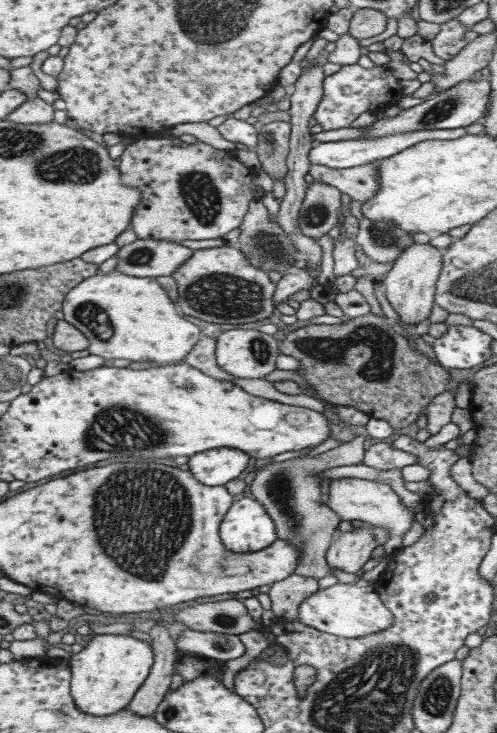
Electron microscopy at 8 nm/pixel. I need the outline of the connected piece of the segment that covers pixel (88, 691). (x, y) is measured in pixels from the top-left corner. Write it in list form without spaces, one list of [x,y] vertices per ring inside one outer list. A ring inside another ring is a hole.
[[[112,633],[94,635],[88,645],[68,660],[71,666],[71,695],[74,704],[86,714],[98,715],[99,717],[113,715],[128,706],[134,693],[146,680],[154,662],[153,646],[131,635]]]

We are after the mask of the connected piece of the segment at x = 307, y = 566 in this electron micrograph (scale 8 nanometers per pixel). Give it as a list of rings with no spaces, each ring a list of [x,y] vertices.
[[[354,436],[352,441],[317,456],[269,463],[255,476],[250,486],[251,494],[262,504],[275,524],[277,538],[287,540],[300,551],[300,560],[294,573],[313,576],[317,580],[330,574],[326,555],[338,533],[341,519],[322,503],[322,480],[326,478],[321,474],[326,469],[362,463],[365,454],[364,442],[365,438],[362,436]]]

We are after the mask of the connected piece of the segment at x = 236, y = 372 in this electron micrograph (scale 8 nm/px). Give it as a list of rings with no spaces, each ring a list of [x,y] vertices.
[[[234,329],[223,332],[217,339],[217,363],[224,372],[238,378],[263,379],[276,370],[276,357],[279,355],[279,345],[272,335],[257,329]]]

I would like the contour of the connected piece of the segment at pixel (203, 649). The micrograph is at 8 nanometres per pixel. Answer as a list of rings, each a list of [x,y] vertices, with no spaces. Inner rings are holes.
[[[188,629],[174,639],[177,651],[190,652],[202,657],[230,661],[245,654],[245,647],[238,635],[220,634],[214,631]]]

